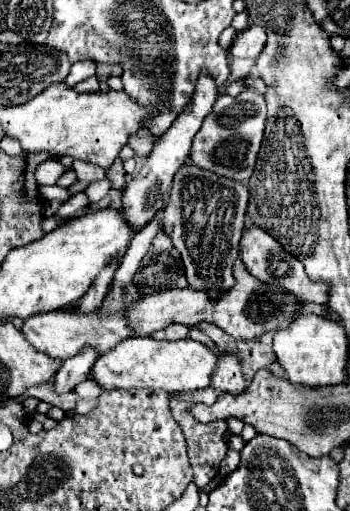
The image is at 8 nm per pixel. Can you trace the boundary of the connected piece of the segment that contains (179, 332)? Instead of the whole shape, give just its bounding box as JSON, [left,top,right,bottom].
[152,325,188,341]

